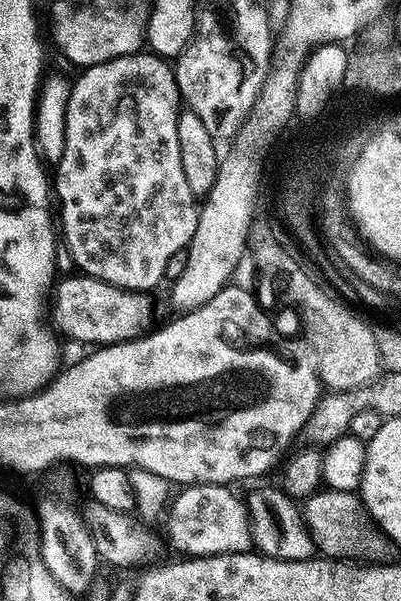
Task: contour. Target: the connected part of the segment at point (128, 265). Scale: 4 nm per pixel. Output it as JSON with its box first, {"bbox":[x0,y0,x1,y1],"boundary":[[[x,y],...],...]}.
{"bbox":[52,52,180,292],"boundary":[[[133,52],[125,54],[107,62],[97,63],[95,66],[85,67],[78,79],[72,82],[70,95],[68,96],[66,110],[66,127],[64,128],[64,154],[63,158],[56,164],[58,170],[52,174],[52,190],[56,195],[56,206],[62,209],[62,222],[60,218],[60,238],[66,241],[66,250],[70,253],[70,258],[75,262],[77,269],[81,273],[91,277],[99,278],[102,282],[107,282],[113,286],[119,286],[122,290],[137,290],[139,292],[153,291],[153,286],[161,283],[166,278],[166,272],[160,272],[162,262],[160,262],[160,250],[156,250],[156,242],[146,242],[150,238],[150,230],[144,226],[142,228],[142,218],[148,214],[148,198],[152,192],[152,148],[142,148],[142,138],[136,138],[136,134],[177,134],[180,129],[178,123],[178,110],[180,106],[180,95],[178,85],[174,79],[174,67],[165,58],[158,57],[153,52]]]}

